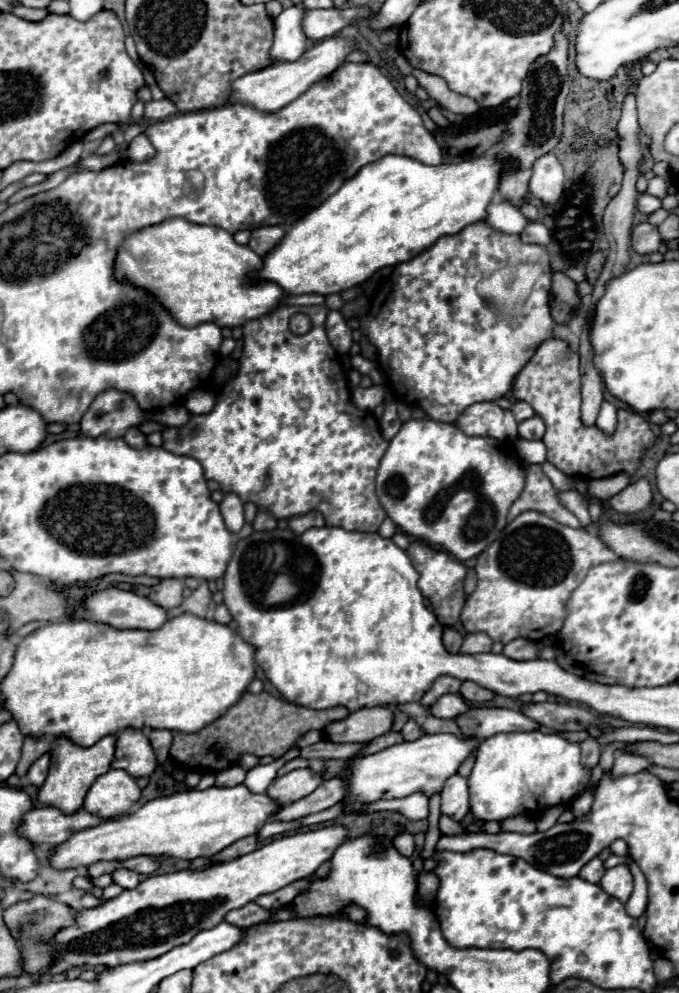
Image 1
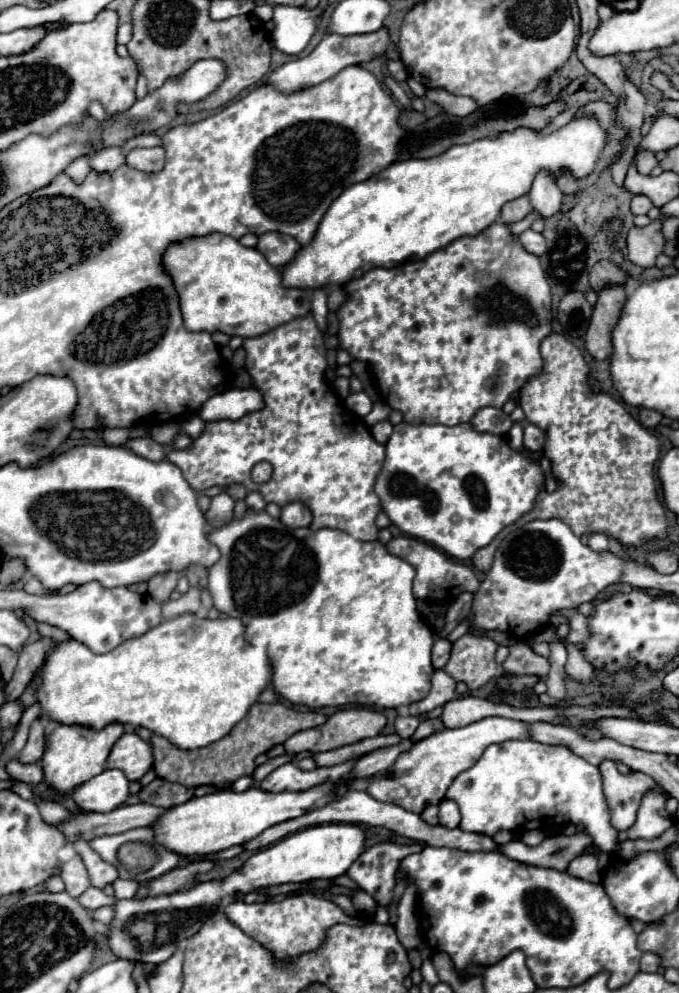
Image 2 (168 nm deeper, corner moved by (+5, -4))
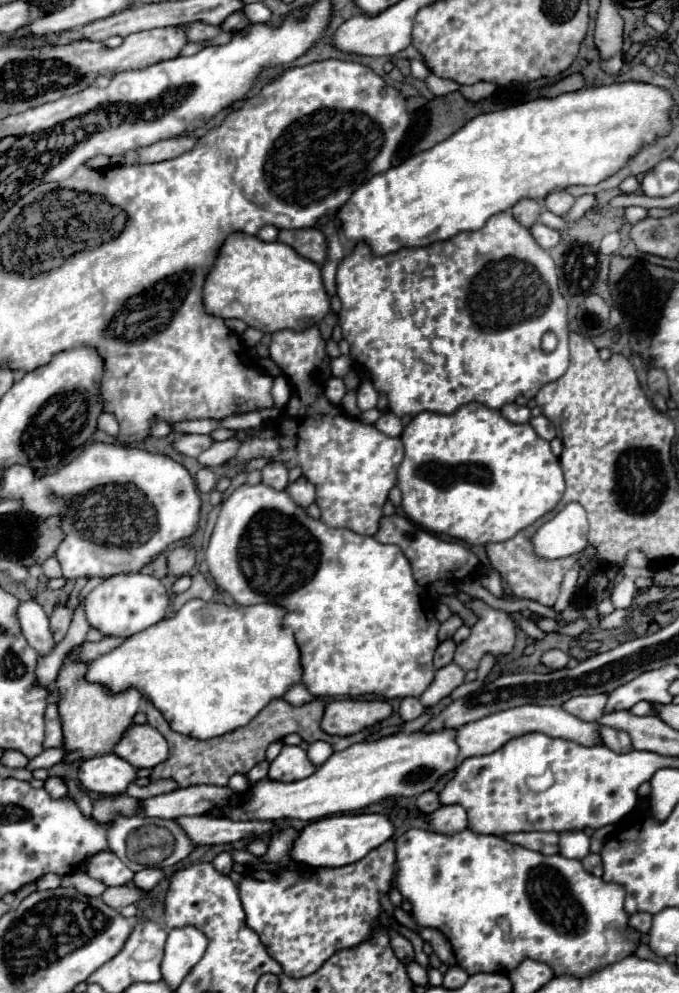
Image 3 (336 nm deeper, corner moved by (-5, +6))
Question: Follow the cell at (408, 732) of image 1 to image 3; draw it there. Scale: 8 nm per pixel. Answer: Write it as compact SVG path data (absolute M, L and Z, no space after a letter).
M403 698L401 708L399 708L399 714L401 714L401 718L403 718L405 722L409 722L409 720L415 720L417 716L421 716L423 710L425 710L425 708L421 706L421 702L419 702L417 698Z

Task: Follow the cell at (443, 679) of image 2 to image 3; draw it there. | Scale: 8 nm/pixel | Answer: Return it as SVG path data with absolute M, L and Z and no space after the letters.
M449 666L439 668L437 674L435 674L435 680L433 680L433 684L431 684L431 690L425 690L425 692L421 694L421 698L419 698L421 704L423 704L425 708L439 704L445 696L449 696L457 686L463 684L463 676L465 676L465 672L461 672L459 676L455 676L453 672L449 672Z

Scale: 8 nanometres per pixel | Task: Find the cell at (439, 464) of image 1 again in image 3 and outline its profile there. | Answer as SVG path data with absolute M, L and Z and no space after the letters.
M479 402L465 404L455 414L449 414L449 416L435 414L435 412L421 412L421 414L417 414L403 428L401 442L405 446L405 456L403 456L403 462L401 462L399 472L397 472L397 486L399 486L401 494L403 494L403 502L401 502L403 512L413 522L417 522L419 526L423 526L425 530L437 532L437 534L447 534L447 536L463 540L463 542L467 542L471 546L481 546L481 544L489 544L489 542L503 542L503 540L513 538L519 530L523 530L529 524L533 524L537 518L541 518L549 510L553 510L555 504L559 502L559 498L563 496L563 490L565 490L565 482L563 482L563 472L561 472L561 466L559 466L559 458L551 452L549 442L543 440L543 438L539 438L535 434L535 430L531 428L531 424L513 424L513 422L505 420L499 414L499 410L491 410L491 408L487 408L487 406L479 404Z

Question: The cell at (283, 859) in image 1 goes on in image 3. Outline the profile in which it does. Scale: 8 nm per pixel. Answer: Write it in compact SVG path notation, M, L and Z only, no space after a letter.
M335 814L307 824L291 846L289 858L311 868L341 868L367 856L393 836L393 824L381 814Z

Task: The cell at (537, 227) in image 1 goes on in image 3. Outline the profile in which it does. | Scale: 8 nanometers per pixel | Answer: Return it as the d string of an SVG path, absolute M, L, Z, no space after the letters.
M535 222L529 230L531 230L531 236L535 238L535 242L537 242L541 248L545 248L545 250L557 246L557 242L559 242L559 238L561 238L557 230L553 230L553 228L549 228L549 226L541 224L541 222Z

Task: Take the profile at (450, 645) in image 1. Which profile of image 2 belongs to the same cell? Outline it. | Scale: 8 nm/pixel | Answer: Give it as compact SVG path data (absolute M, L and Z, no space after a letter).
M437 638L433 644L433 668L443 668L451 654L451 642L447 638Z

